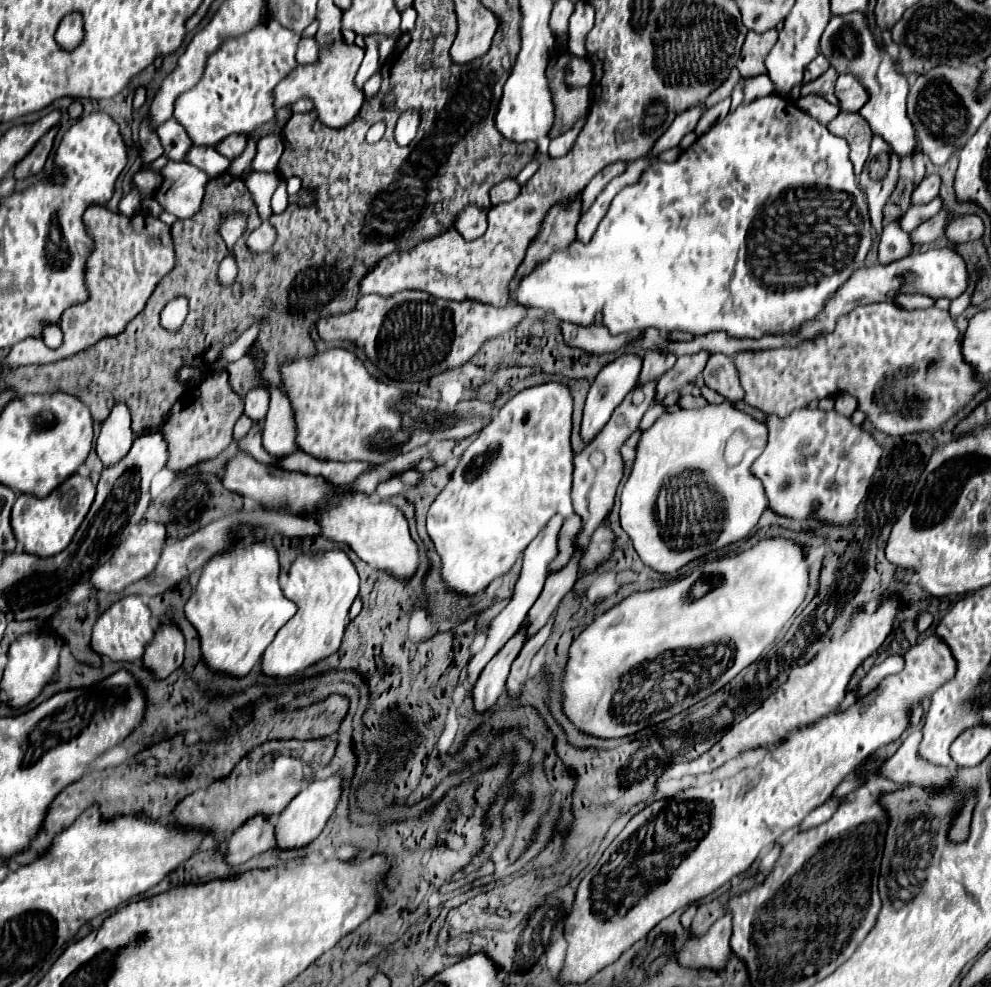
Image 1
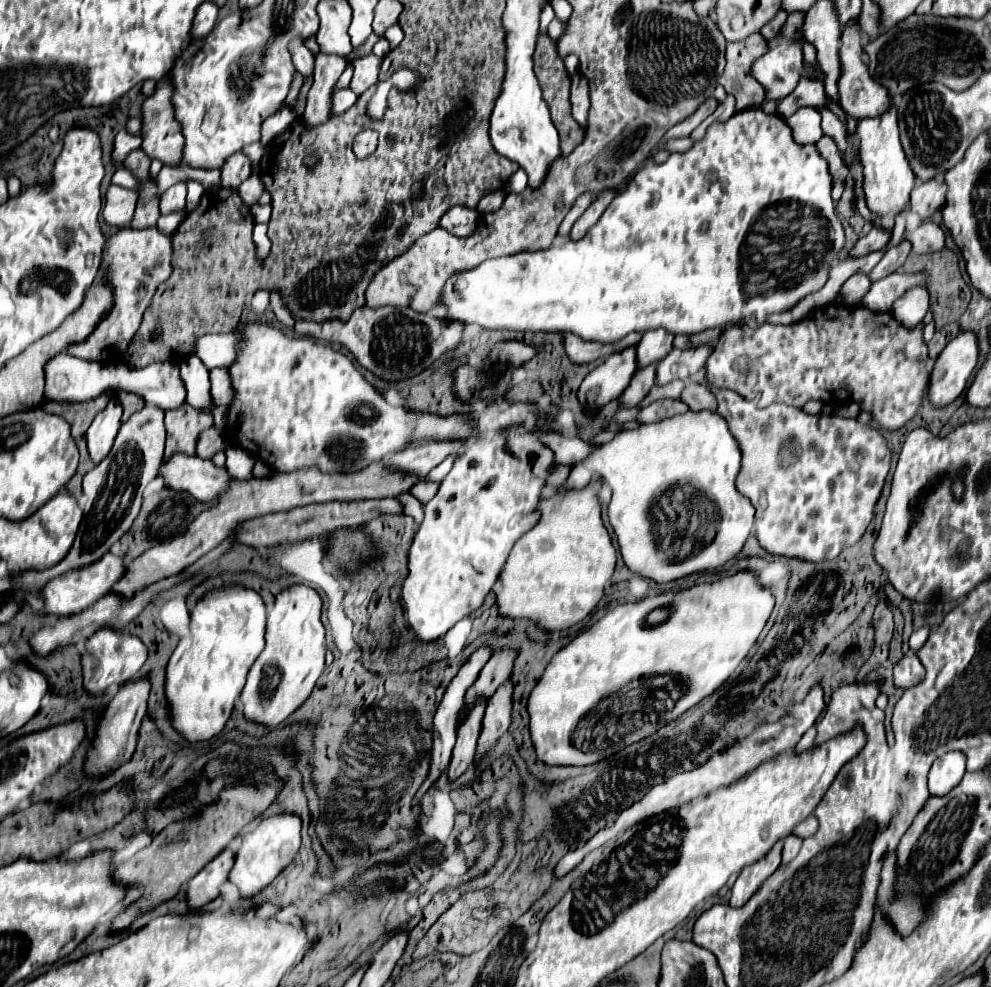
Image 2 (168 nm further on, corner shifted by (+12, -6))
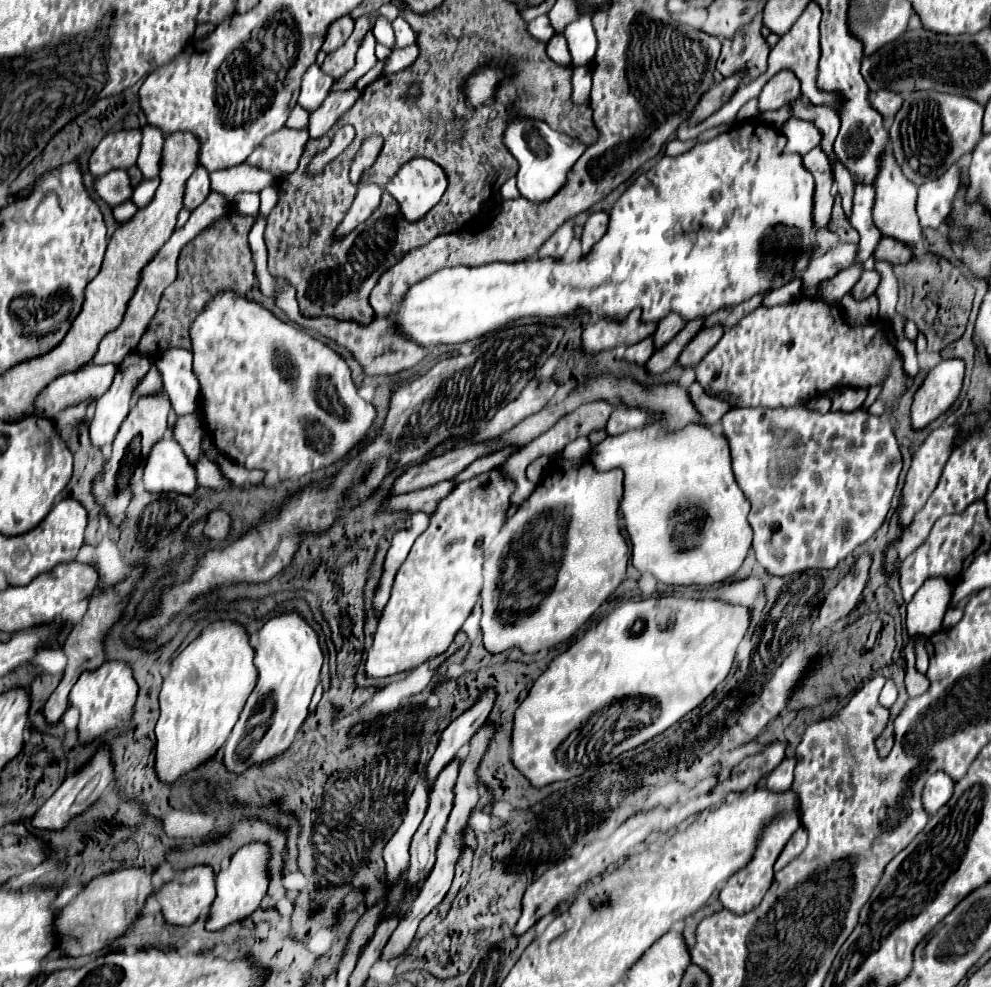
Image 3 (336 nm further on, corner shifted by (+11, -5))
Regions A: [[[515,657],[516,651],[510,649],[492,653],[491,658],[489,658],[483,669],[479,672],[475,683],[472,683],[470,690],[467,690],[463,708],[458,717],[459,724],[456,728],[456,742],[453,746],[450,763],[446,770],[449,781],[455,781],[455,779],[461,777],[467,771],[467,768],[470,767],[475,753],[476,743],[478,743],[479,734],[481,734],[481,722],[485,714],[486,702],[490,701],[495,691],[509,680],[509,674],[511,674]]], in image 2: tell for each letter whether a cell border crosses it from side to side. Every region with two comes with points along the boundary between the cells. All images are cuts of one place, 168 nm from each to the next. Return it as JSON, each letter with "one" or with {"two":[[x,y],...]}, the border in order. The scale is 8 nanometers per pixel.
{"A":{"two":[[485,702],[480,699],[459,723]]}}

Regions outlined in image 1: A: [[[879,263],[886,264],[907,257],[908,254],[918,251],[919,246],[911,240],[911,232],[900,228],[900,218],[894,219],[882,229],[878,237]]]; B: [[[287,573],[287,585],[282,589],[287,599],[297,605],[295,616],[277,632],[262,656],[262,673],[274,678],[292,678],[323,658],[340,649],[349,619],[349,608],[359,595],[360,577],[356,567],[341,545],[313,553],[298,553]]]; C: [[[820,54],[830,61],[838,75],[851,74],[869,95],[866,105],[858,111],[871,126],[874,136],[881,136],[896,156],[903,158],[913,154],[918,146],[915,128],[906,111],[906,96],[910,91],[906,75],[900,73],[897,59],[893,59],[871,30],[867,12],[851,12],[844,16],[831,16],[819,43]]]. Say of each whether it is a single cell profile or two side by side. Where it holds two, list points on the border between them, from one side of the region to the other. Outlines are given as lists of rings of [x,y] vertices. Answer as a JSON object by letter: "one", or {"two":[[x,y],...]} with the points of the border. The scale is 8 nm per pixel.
{"A":"one","B":"one","C":"one"}

